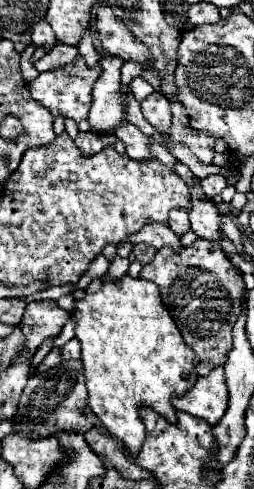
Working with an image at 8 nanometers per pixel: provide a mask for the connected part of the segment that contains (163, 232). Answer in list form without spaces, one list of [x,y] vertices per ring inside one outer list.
[[[146,224],[140,232],[136,232],[134,236],[128,236],[128,240],[124,240],[118,246],[118,256],[126,258],[130,254],[130,250],[132,250],[132,246],[138,244],[138,242],[146,242],[146,244],[154,246],[156,250],[168,246],[174,252],[178,252],[182,248],[180,238],[168,226],[164,226],[164,224]]]

